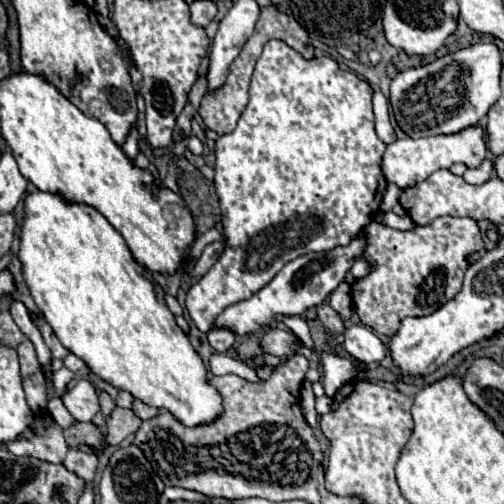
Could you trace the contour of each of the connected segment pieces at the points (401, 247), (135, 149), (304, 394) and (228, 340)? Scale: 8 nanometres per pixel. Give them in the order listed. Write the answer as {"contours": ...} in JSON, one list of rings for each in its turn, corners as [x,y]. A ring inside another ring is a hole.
{"contours":[[[[443,216],[443,218],[437,218],[429,226],[415,226],[413,230],[407,230],[407,232],[393,230],[377,222],[371,222],[365,230],[369,234],[365,258],[373,262],[375,268],[369,276],[353,284],[353,304],[355,304],[355,312],[359,314],[361,322],[383,336],[393,336],[399,330],[399,324],[403,318],[433,314],[447,300],[451,300],[461,290],[461,282],[469,266],[469,258],[475,252],[481,252],[485,248],[477,220],[467,218],[467,216],[465,218]]],[[[135,128],[131,130],[127,142],[123,144],[123,152],[125,152],[127,158],[131,158],[131,160],[137,158],[137,154],[139,154],[139,136],[137,136],[137,130],[135,130]]],[[[303,382],[303,390],[301,390],[301,410],[303,410],[303,416],[305,416],[305,420],[309,422],[309,426],[317,426],[315,394],[313,394],[309,382]]],[[[213,328],[213,330],[207,334],[207,338],[209,338],[209,344],[211,344],[217,352],[227,352],[227,350],[235,344],[235,340],[237,340],[235,332],[231,332],[229,328]]]]}

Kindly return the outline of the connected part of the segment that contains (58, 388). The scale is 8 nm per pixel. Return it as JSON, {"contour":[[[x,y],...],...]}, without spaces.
{"contour":[[[61,368],[61,370],[57,370],[55,374],[53,374],[53,378],[51,380],[47,380],[47,394],[49,394],[49,398],[51,396],[63,396],[63,390],[65,390],[65,386],[67,386],[67,382],[73,378],[75,374],[69,370],[69,368]]]}

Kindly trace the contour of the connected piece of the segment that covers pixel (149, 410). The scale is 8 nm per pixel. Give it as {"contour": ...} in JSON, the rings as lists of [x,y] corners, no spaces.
{"contour":[[[135,400],[133,402],[133,412],[141,418],[141,420],[147,420],[147,418],[153,418],[155,414],[159,414],[159,408],[153,408],[141,400]]]}

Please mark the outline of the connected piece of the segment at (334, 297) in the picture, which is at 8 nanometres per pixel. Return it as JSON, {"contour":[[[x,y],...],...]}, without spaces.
{"contour":[[[341,282],[337,290],[331,294],[329,304],[335,308],[335,312],[343,318],[349,320],[353,316],[353,306],[351,306],[351,286],[347,282]]]}

